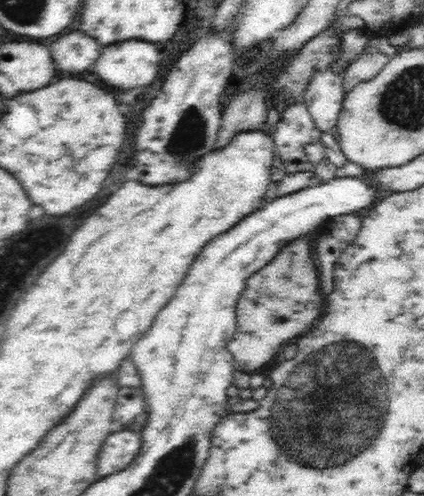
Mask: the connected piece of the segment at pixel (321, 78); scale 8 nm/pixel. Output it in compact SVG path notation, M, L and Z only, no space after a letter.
M333 64L313 72L300 102L306 103L310 115L320 132L331 131L337 123L342 110L344 97L343 73L336 73Z

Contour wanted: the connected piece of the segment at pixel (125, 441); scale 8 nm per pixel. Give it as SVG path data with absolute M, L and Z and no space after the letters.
M111 432L98 453L97 474L106 477L120 472L134 460L141 446L141 436L136 432Z

